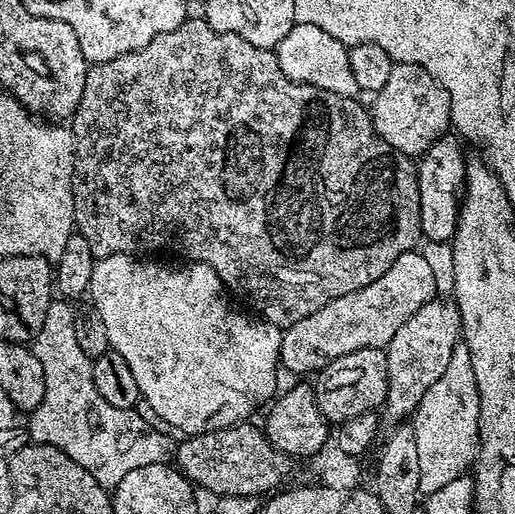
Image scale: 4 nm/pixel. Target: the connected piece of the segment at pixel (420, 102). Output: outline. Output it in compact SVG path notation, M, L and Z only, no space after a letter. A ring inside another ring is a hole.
M416 63L395 64L386 85L375 92L373 99L376 100L370 103L370 114L378 137L409 157L419 157L428 151L434 141L446 134L452 122L446 89Z

